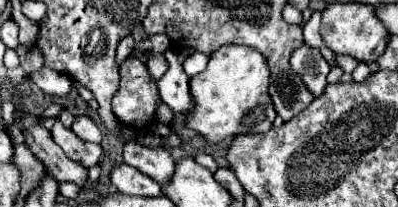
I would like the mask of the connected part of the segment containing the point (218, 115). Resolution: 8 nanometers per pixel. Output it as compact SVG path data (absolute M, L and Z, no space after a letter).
M221 47L217 49L211 57L209 57L209 65L203 73L191 77L189 81L189 89L191 89L191 97L195 101L195 107L191 113L185 115L185 127L197 131L199 135L205 137L207 143L215 145L219 141L231 139L235 135L251 135L251 133L265 133L275 119L275 109L271 103L271 97L267 93L269 89L269 67L265 65L265 59L261 59L261 53L257 53L255 49L247 49L247 47Z

